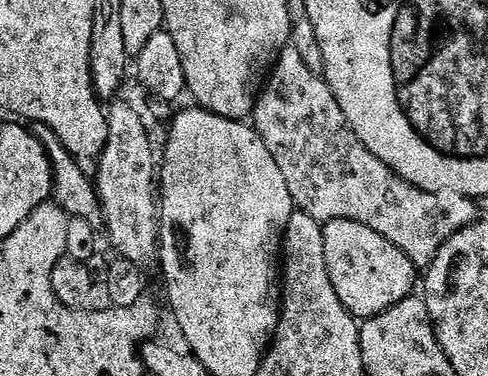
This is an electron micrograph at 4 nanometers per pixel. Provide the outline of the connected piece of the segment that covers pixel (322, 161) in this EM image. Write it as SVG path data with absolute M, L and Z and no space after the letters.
M282 54L278 55L279 63L276 64L267 87L260 94L258 91L254 99L253 129L259 135L264 151L275 161L274 169L285 187L288 199L292 203L296 202L309 217L316 218L316 223L331 222L334 218L353 220L357 224L365 224L365 228L373 228L373 232L389 240L412 259L426 259L433 248L438 247L441 240L446 239L453 230L450 220L443 218L443 210L439 207L440 199L426 194L424 190L418 190L416 186L410 186L398 174L392 174L389 167L378 158L373 158L366 152L351 154L357 150L357 146L350 129L344 125L341 108L334 104L315 106L315 86L311 83L311 70L307 67L306 60Z

